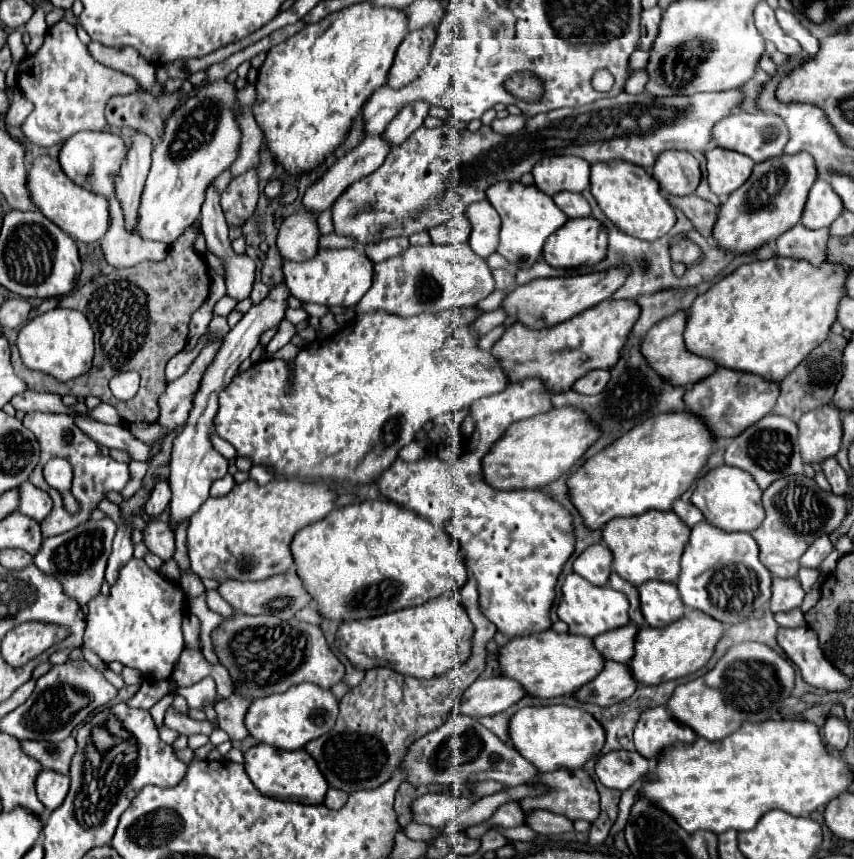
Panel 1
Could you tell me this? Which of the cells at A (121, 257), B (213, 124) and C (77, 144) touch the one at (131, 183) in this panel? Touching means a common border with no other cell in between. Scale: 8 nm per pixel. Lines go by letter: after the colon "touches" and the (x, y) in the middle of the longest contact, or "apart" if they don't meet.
A: touches (123, 214)
B: touches (143, 187)
C: touches (118, 170)

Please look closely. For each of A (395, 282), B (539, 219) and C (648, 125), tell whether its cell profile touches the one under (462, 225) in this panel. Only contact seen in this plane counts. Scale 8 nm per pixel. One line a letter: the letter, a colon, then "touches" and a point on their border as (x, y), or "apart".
A: touches (448, 244)
B: apart
C: touches (441, 223)

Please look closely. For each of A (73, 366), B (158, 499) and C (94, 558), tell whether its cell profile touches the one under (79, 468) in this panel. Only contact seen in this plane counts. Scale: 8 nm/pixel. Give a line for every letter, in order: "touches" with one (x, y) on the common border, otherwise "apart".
A: apart
B: apart
C: touches (66, 531)

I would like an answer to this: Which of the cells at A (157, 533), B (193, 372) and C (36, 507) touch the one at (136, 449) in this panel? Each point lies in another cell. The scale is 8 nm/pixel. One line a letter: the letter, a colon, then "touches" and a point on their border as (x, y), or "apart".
A: apart
B: touches (135, 436)
C: apart

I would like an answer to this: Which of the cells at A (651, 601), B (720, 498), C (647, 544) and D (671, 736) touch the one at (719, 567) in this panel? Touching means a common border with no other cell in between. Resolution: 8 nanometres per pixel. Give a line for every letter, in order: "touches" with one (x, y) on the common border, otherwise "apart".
A: touches (680, 595)
B: touches (725, 529)
C: touches (681, 555)
D: apart

